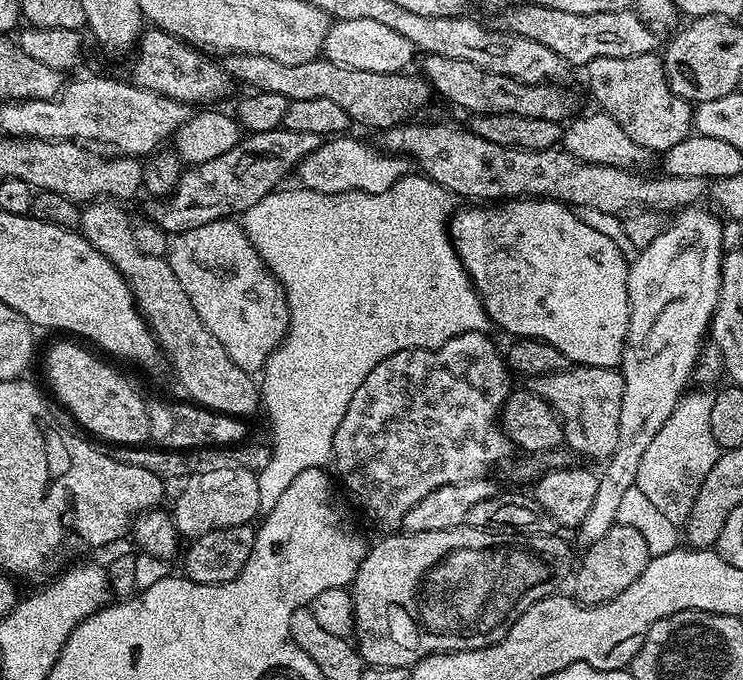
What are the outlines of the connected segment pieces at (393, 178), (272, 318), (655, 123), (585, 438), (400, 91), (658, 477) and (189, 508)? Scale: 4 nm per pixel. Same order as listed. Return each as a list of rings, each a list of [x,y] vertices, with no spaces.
[[[341,134],[325,139],[309,156],[300,161],[299,183],[322,194],[338,192],[378,193],[388,190],[404,176],[409,175],[410,164],[403,156],[394,156],[379,147],[371,148],[364,140],[355,140],[352,134]]]
[[[229,218],[177,232],[171,237],[166,259],[178,282],[182,282],[182,290],[190,294],[206,330],[222,342],[222,350],[243,372],[259,373],[288,333],[288,303],[284,288],[254,250],[243,227]]]
[[[647,52],[630,58],[594,58],[594,62],[586,65],[586,72],[588,88],[600,103],[597,105],[649,153],[666,153],[670,146],[678,146],[678,142],[693,135],[693,105],[670,90],[664,61],[659,55]]]
[[[568,366],[563,372],[533,376],[530,391],[538,394],[560,416],[564,425],[564,444],[592,460],[607,461],[620,445],[619,418],[622,414],[624,378],[614,368]]]
[[[229,52],[223,57],[222,60],[225,70],[227,70],[228,75],[232,77],[233,81],[239,82],[240,80],[244,84],[249,84],[247,87],[249,89],[258,92],[269,92],[270,94],[282,94],[287,98],[287,100],[297,100],[298,98],[327,98],[329,102],[335,102],[336,105],[342,106],[342,110],[346,110],[349,121],[353,125],[361,124],[364,128],[377,128],[377,130],[383,130],[385,128],[392,128],[396,124],[402,124],[413,119],[412,116],[415,112],[420,112],[428,103],[434,99],[434,91],[432,85],[424,79],[423,75],[416,74],[416,76],[408,76],[412,74],[405,74],[404,72],[391,72],[390,74],[374,74],[370,70],[350,70],[346,66],[338,66],[334,62],[325,60],[323,58],[317,58],[311,60],[310,62],[302,62],[301,64],[287,64],[286,62],[277,62],[275,58],[266,58],[266,54],[246,54],[245,52]]]
[[[692,390],[685,393],[674,413],[670,414],[670,418],[662,424],[662,429],[658,430],[654,440],[647,446],[638,464],[636,488],[670,522],[678,526],[687,523],[698,492],[722,451],[713,436],[713,426],[710,423],[715,395],[708,390],[700,391],[704,392]]]
[[[223,468],[222,470],[209,470],[206,474],[194,474],[183,481],[182,487],[184,489],[176,496],[176,505],[170,508],[172,521],[176,523],[177,533],[181,537],[195,538],[210,530],[222,530],[239,524],[252,524],[261,515],[256,473],[245,468]]]

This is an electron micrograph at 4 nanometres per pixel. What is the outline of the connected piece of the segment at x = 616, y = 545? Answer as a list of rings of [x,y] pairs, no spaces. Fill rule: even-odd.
[[[613,524],[612,528],[606,530],[606,534],[602,534],[602,538],[598,538],[598,542],[589,545],[586,551],[588,553],[585,554],[580,565],[578,565],[579,562],[575,565],[576,581],[573,582],[571,591],[574,593],[575,599],[579,600],[581,604],[587,605],[605,604],[618,598],[618,594],[622,594],[622,590],[626,590],[626,586],[638,582],[638,578],[646,570],[650,559],[642,534],[638,534],[638,530],[634,530],[634,526],[625,524]]]

